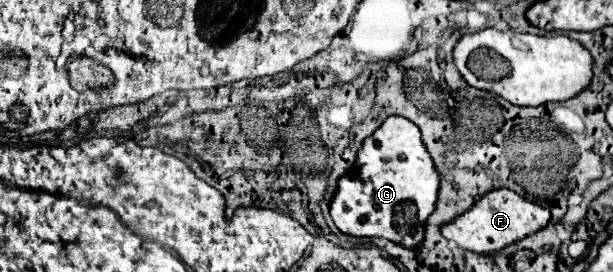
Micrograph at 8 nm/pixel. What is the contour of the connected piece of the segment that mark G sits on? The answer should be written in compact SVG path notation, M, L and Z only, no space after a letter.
M388 116L382 122L382 126L370 138L364 140L354 168L340 178L338 192L330 202L330 214L334 224L348 236L388 238L390 242L416 250L424 240L424 224L436 208L438 188L440 188L440 174L432 162L430 152L422 142L418 126L404 116Z

